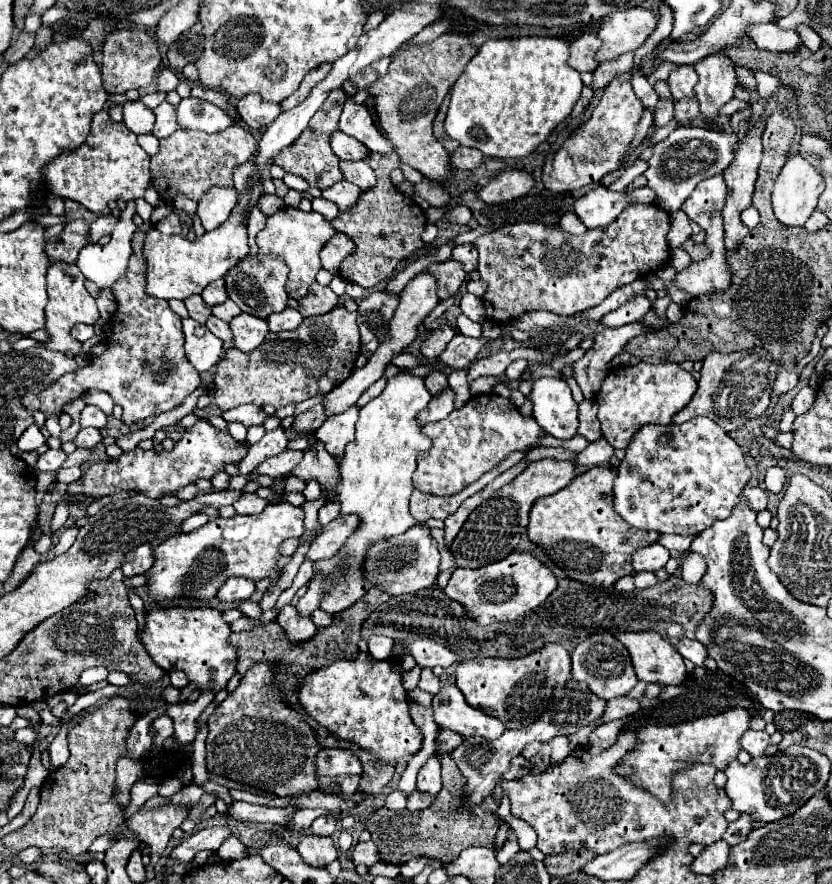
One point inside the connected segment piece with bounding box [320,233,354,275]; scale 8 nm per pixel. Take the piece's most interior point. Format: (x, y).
(339, 246)

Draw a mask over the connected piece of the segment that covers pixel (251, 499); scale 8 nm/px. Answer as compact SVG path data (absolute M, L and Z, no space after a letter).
M244 493L242 499L238 499L234 503L234 507L236 507L236 511L240 515L256 515L256 513L262 513L266 505L268 505L268 501L266 499L260 499L256 493Z

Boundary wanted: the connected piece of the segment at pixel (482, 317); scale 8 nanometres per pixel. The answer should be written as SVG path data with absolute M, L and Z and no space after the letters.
M464 293L462 299L460 299L460 309L466 317L470 317L472 321L478 321L478 323L484 323L486 321L486 311L484 311L484 305L482 305L482 299L476 297L476 295L470 295L470 293Z

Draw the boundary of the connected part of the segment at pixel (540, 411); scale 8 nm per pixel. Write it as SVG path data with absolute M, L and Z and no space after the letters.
M540 377L532 381L528 395L534 419L556 439L572 439L578 429L578 405L562 377Z

